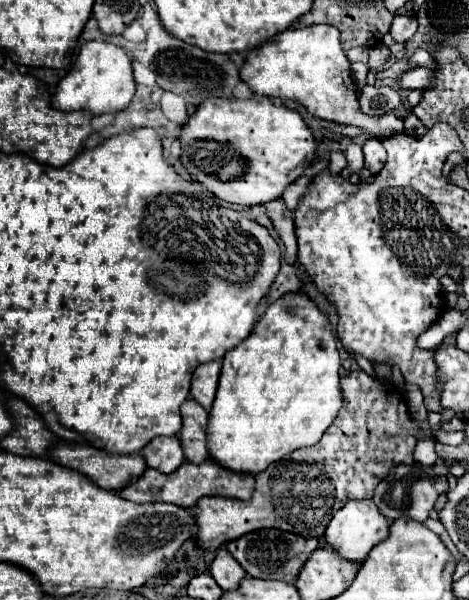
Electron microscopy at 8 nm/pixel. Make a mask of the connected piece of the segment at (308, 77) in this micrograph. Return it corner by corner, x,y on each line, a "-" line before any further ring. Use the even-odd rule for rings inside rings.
314,24
298,30
284,30
270,38
262,48
250,50
246,64
240,68
240,78
250,86
256,96
296,100
306,112
316,118
352,124
364,128
370,136
386,138
394,132
404,132
404,122
394,114
366,116
358,112
356,84
350,76
350,62
340,44
340,32
328,24

